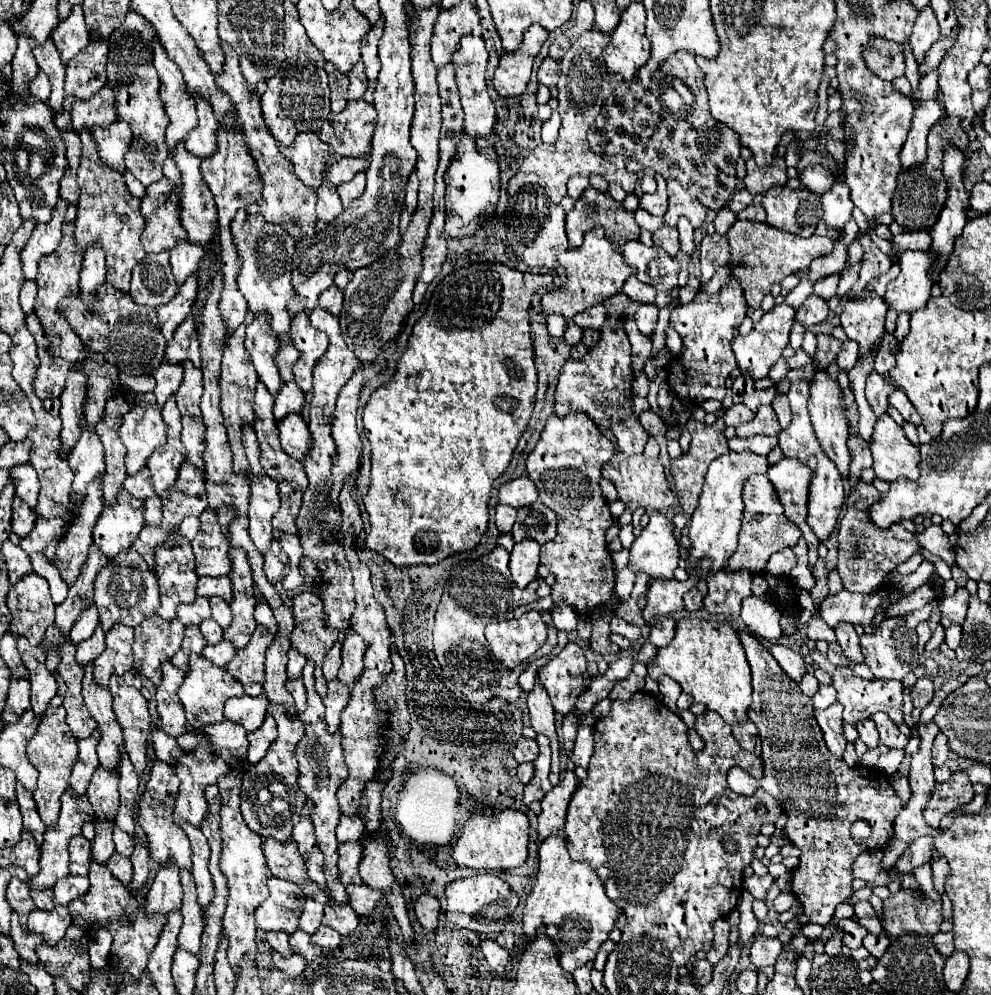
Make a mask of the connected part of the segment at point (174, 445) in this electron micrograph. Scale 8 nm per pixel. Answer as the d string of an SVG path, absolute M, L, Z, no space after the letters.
M171 395L165 401L161 409L161 417L167 423L167 443L149 457L147 467L151 471L151 479L157 495L167 497L167 489L175 483L179 467L187 457L181 443L181 413L175 405L175 395Z

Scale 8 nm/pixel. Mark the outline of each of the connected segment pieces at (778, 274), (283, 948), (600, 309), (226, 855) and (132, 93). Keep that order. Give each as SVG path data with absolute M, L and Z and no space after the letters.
M735 221L735 225L727 231L727 241L731 247L731 259L727 267L731 277L741 283L745 301L751 309L761 307L761 301L771 291L771 285L781 283L791 273L805 271L815 257L831 253L835 245L835 241L829 237L791 237L791 233L771 229L771 225L759 221Z
M269 931L269 933L267 933L267 941L269 941L269 945L271 945L275 951L279 951L283 957L291 957L291 955L293 955L293 951L291 951L291 947L289 947L289 935L287 935L287 933L273 933L273 931Z
M595 305L595 307L591 307L591 309L587 309L587 311L583 311L583 313L579 313L579 315L575 315L573 317L573 321L581 327L581 329L601 329L603 327L603 321L605 321L605 307L603 305Z
M231 769L225 777L219 777L217 787L221 795L221 837L223 837L223 851L221 851L221 873L227 877L229 885L229 899L227 909L223 915L223 931L227 933L227 955L233 971L237 973L239 961L243 957L255 957L255 909L267 899L267 879L269 879L269 867L263 857L261 849L261 837L253 833L241 815L239 809L239 793L241 793L241 781L243 781L243 769Z
M129 11L125 23L119 29L115 29L115 33L109 37L111 53L107 65L107 81L129 83L121 85L115 97L119 97L119 119L127 121L133 129L133 141L129 153L125 155L125 167L143 185L151 185L163 177L161 169L169 153L165 143L165 129L169 125L169 117L165 113L163 101L159 99L159 77L153 67L153 49L151 49L153 35L155 35L153 25L139 13Z

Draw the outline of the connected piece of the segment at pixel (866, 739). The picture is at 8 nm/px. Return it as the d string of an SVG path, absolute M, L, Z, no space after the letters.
M863 719L857 723L857 731L859 731L859 739L867 745L867 747L877 747L879 745L879 733L875 729L875 723L871 719Z

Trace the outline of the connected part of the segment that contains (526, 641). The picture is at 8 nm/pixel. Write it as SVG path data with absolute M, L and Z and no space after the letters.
M527 611L519 619L493 621L485 629L485 639L495 657L505 667L517 667L533 657L545 641L547 623L539 611Z

